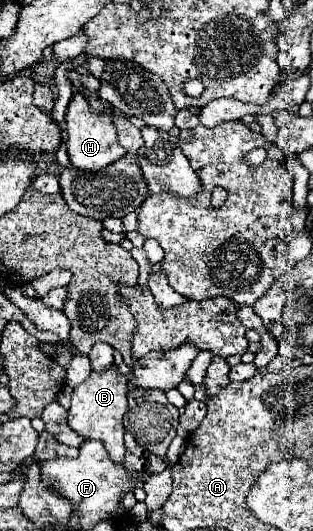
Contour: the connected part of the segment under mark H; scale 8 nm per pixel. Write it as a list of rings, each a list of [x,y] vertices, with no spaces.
[[[73,93],[73,99],[67,107],[67,115],[65,115],[65,129],[67,129],[67,153],[71,159],[71,167],[73,169],[81,169],[81,171],[101,171],[105,167],[109,167],[111,163],[119,161],[121,157],[125,157],[123,147],[117,143],[117,133],[115,133],[115,125],[111,121],[109,115],[97,115],[89,109],[87,99],[81,93]]]

